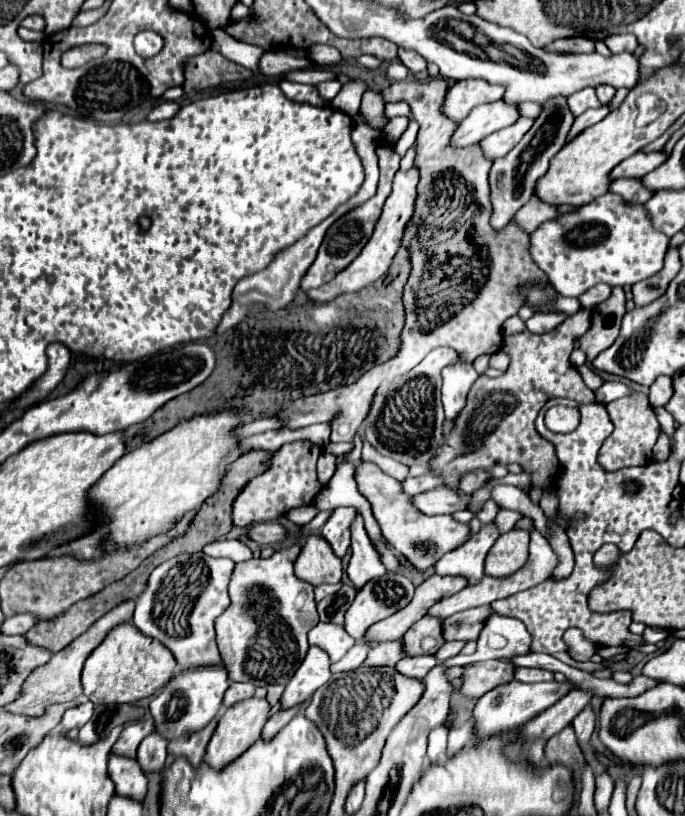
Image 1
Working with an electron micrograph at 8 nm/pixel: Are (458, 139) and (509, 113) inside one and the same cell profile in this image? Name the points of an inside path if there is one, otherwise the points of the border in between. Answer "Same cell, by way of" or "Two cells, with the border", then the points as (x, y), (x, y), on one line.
Same cell, by way of (470, 136), (481, 121)

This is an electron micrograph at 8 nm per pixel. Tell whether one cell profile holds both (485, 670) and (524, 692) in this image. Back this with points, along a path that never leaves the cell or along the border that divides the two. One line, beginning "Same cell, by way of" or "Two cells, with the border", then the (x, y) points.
Two cells, with the border (477, 700), (480, 699), (482, 695), (488, 693), (488, 691), (494, 689), (495, 686), (503, 685), (514, 680)

